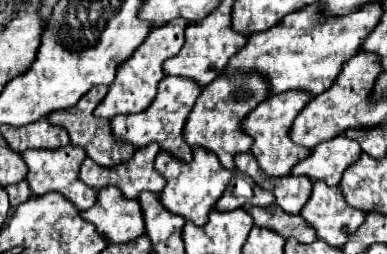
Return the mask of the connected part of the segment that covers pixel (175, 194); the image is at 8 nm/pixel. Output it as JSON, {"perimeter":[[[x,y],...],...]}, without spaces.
{"perimeter":[[[194,147],[194,159],[190,163],[178,161],[170,153],[160,151],[160,155],[156,159],[156,171],[166,179],[166,187],[160,193],[162,205],[168,211],[186,217],[188,221],[194,221],[196,225],[206,225],[208,215],[214,209],[218,197],[222,197],[226,185],[230,183],[230,177],[236,173],[234,169],[232,171],[224,169],[220,165],[218,157],[204,147]]]}

